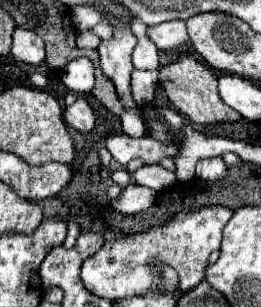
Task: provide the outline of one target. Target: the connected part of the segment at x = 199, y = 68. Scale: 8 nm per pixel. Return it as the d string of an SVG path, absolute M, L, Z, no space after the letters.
M183 55L175 63L161 67L159 81L161 81L169 101L173 103L173 107L179 113L183 113L185 117L189 117L193 123L211 125L211 123L233 123L233 121L241 119L241 115L237 111L233 111L231 107L227 107L221 101L219 93L217 93L217 77L213 75L213 71L207 69L203 63L195 61L191 55Z

